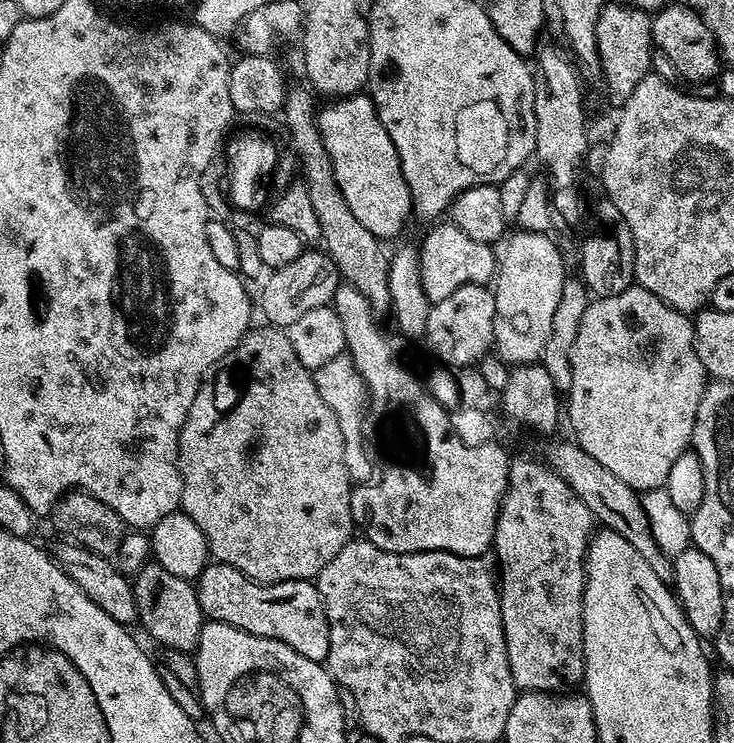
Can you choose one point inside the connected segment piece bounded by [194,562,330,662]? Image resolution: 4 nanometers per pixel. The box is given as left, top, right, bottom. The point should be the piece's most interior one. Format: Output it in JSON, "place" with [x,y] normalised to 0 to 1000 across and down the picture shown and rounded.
{"place":[399,824]}

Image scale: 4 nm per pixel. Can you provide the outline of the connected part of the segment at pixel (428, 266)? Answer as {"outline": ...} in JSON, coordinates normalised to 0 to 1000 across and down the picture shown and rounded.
{"outline":[[[599,299],[578,318],[578,324],[571,324],[572,336],[572,373],[575,374],[575,390],[580,390],[580,401],[584,409],[602,406],[602,401],[619,396],[624,385],[636,382],[663,384],[676,370],[678,345],[672,330],[646,326],[624,304],[614,299]]]}

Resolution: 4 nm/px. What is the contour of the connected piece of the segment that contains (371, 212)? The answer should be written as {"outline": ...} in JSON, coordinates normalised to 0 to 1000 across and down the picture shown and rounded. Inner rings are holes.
{"outline":[[[470,129],[443,140],[447,141],[435,147],[431,168],[450,207],[460,256],[466,256],[466,266],[471,266],[482,293],[488,293],[504,315],[516,323],[533,324],[533,318],[542,316],[556,296],[563,295],[561,262],[548,234],[542,202],[537,202],[537,191],[531,191],[531,180],[526,180],[526,170],[520,170],[505,129]]]}

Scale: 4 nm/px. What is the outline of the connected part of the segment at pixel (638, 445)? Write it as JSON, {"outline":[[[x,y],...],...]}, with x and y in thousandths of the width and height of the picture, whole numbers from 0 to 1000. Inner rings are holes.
{"outline":[[[862,385],[847,390],[847,396],[812,398],[802,408],[798,423],[793,423],[793,439],[787,439],[787,455],[782,455],[782,471],[779,472],[782,514],[771,530],[771,565],[779,569],[781,584],[778,583],[778,585],[782,588],[783,596],[789,598],[793,606],[798,606],[798,611],[804,611],[804,616],[820,622],[820,627],[826,627],[826,633],[831,633],[831,638],[847,643],[847,649],[853,649],[853,654],[865,657],[873,665],[892,657],[906,655],[910,650],[913,627],[918,627],[924,611],[939,607],[951,541],[956,541],[956,530],[967,515],[956,487],[946,471],[943,439],[944,432],[933,421],[918,417],[911,409],[902,406],[902,401],[886,396],[886,390]]]}

